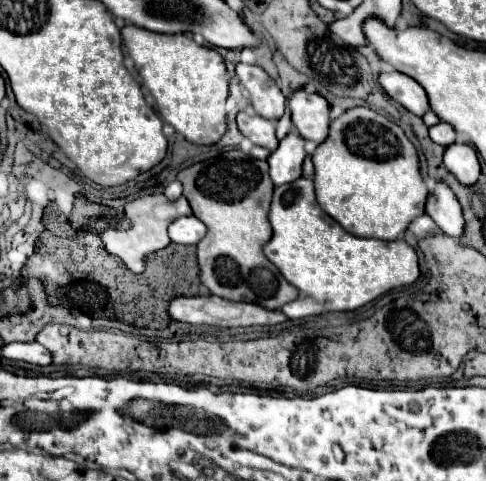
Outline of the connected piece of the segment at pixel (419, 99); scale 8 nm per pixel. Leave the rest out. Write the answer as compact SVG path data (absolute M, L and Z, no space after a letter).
M398 71L382 73L380 75L380 85L384 87L384 91L392 99L402 103L408 111L412 111L418 117L422 117L430 109L426 91L412 77L404 75L404 73L398 73Z

